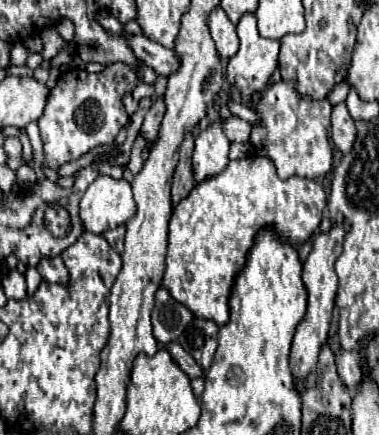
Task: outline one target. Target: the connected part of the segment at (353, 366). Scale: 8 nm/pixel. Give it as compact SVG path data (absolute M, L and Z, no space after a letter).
M334 305L332 311L332 323L330 323L330 335L328 343L334 351L336 357L336 367L342 383L348 387L350 393L356 393L356 385L362 379L362 369L360 369L360 353L358 351L344 351L338 343L338 307Z

